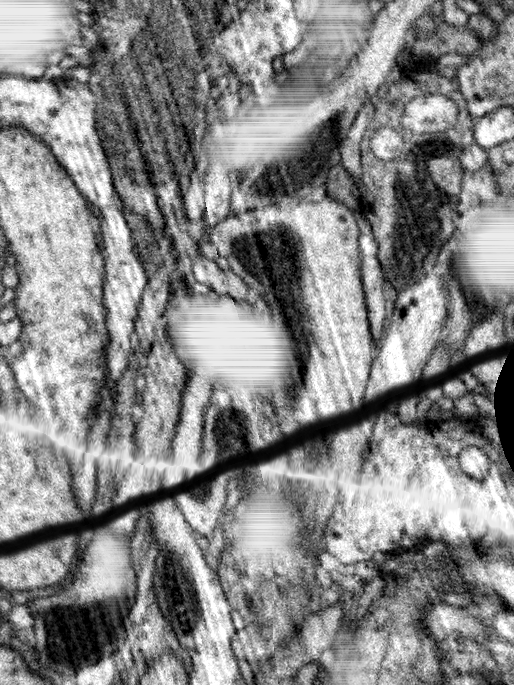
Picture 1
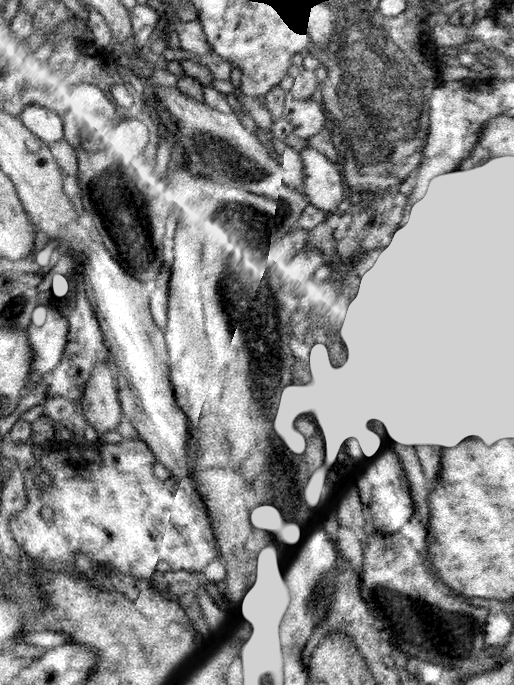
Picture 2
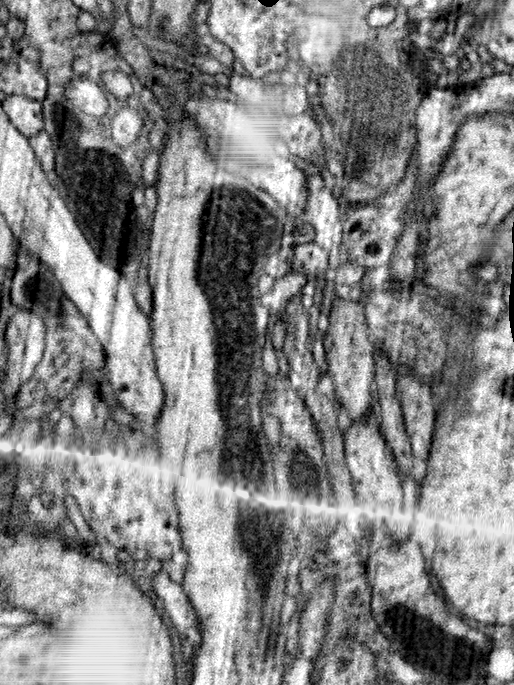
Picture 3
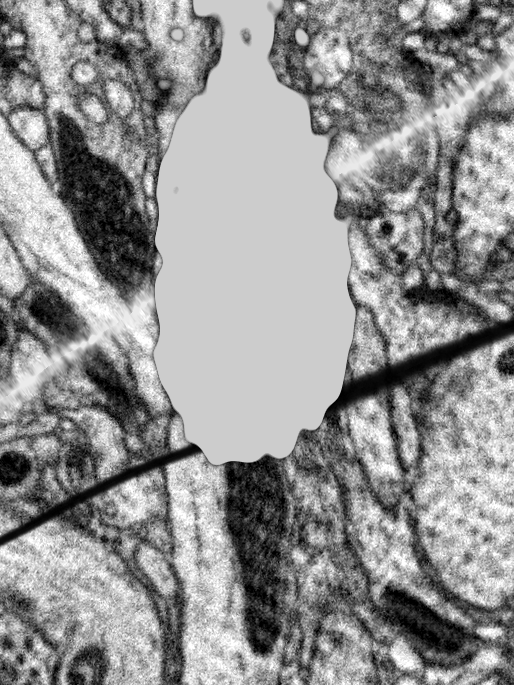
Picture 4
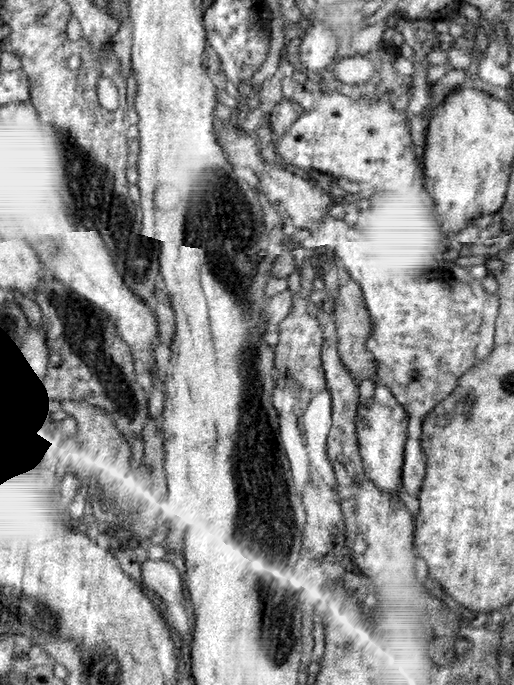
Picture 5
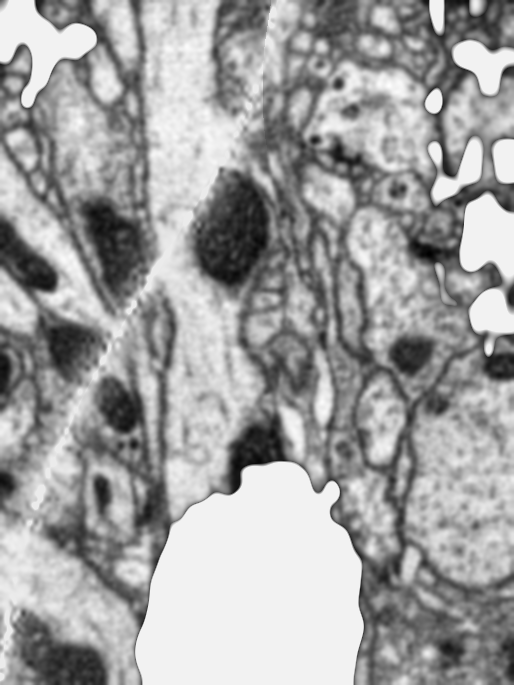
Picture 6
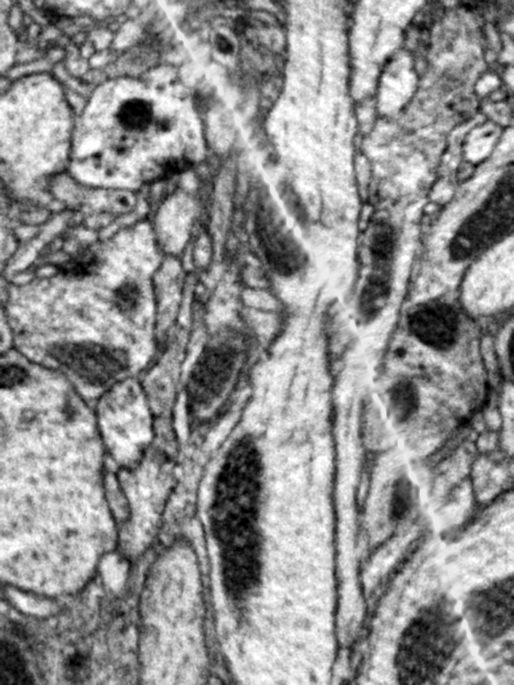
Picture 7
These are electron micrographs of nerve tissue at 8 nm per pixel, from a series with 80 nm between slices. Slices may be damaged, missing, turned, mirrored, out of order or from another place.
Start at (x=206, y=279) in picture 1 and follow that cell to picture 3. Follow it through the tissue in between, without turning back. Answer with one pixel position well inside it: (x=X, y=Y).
(x=284, y=289)

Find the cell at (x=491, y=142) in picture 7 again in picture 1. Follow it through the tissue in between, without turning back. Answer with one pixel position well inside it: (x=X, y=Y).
(x=503, y=124)

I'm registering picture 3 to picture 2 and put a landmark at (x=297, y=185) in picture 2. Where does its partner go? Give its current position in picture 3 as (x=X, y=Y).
(x=292, y=199)

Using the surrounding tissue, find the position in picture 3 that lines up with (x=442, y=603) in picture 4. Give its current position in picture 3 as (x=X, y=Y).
(x=446, y=617)

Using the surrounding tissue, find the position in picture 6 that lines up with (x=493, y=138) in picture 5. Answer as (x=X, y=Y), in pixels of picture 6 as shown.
(x=510, y=119)

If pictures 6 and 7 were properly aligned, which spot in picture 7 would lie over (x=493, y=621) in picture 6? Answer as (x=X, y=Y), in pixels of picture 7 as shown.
(x=39, y=638)

